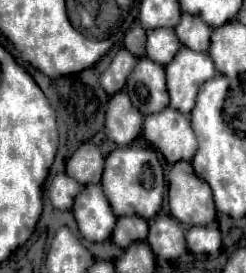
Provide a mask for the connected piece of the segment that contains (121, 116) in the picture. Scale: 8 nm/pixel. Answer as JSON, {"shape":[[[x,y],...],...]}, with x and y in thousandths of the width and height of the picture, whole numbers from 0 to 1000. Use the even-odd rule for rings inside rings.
{"shape":[[[480,333],[431,399],[431,502],[472,531],[537,524],[577,465],[577,421],[537,392],[512,333]]]}

